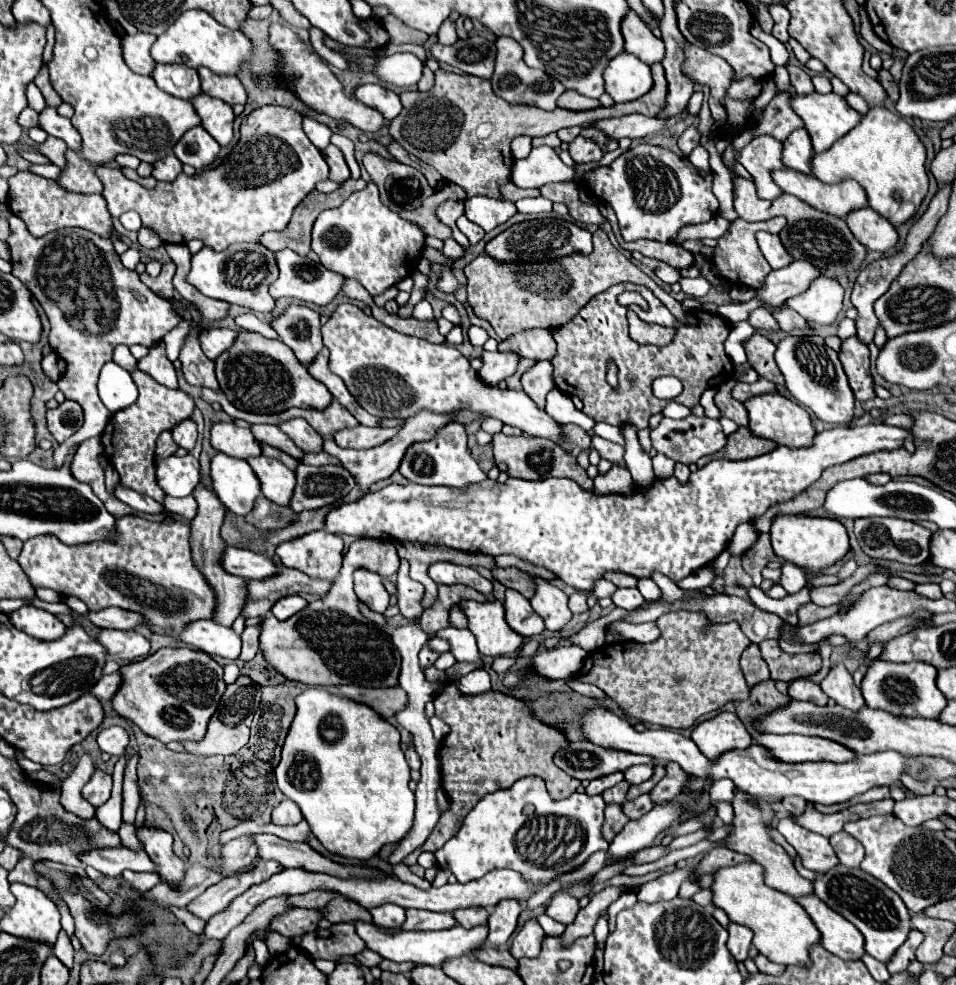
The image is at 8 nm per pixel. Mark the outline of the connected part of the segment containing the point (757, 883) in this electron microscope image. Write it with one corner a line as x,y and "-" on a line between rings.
742,862
720,868
714,874
712,904
726,912
730,922
742,924
754,932
752,944
760,954
778,964
810,964
808,950
820,942
820,932
814,928
810,916
796,904
794,898
764,884
764,870
756,862

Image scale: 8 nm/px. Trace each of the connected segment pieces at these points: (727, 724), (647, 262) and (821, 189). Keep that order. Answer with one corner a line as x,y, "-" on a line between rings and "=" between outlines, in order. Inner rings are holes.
720,712
718,716
694,726
690,738
708,760
718,760
718,756
730,748
748,748
752,744
750,732
732,712
=
632,252
632,258
634,260
638,260
638,262
642,262
644,266
648,266
662,282
668,282
668,284
676,284
682,276
680,276
680,272
676,270
676,268
672,268
672,266
668,266
668,264
664,264
664,262
660,262
660,260
654,260
654,258
646,258
646,256
642,256
640,252
=
782,168
772,172
774,182
786,192
792,194
806,204
844,218
848,212
858,210
868,204
866,192
854,180
844,180
842,184
824,184
812,174
800,174
792,168

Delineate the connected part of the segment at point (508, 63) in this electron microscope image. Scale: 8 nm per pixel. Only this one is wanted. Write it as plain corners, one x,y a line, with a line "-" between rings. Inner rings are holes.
496,38
494,46
496,46
496,66
494,66
494,74
490,78
494,94
508,100
510,104
528,104
528,106
536,106
542,110
554,110
558,96
566,88
558,80
554,80
552,76
546,76
546,72
536,70
536,68
528,68
522,60
524,50
522,50
522,46
516,44
516,40

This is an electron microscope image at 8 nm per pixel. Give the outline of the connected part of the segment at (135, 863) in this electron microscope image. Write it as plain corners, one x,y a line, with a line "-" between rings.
96,848
82,852
82,862
110,878
120,876
124,870
154,872
154,864
144,850
134,852
128,848

